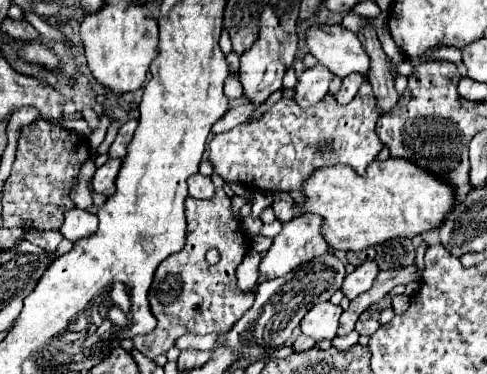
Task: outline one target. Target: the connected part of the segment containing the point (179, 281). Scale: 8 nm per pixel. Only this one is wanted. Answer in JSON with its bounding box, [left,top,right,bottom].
[134,188,254,358]

